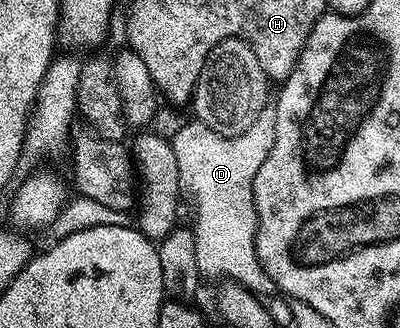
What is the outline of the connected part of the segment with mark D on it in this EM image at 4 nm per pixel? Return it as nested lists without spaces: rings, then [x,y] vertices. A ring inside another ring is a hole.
[[[267,108],[239,136],[223,136],[196,120],[183,123],[171,134],[181,193],[188,205],[189,202],[193,205],[191,229],[195,236],[195,256],[199,256],[199,272],[206,279],[237,282],[258,296],[272,295],[275,290],[271,276],[259,264],[255,248],[257,213],[253,185],[263,160],[267,160],[267,152],[271,152],[271,144],[275,144],[276,119],[276,109]]]

